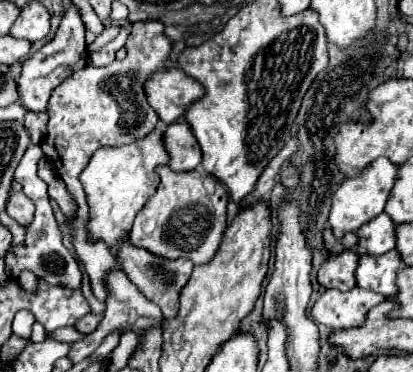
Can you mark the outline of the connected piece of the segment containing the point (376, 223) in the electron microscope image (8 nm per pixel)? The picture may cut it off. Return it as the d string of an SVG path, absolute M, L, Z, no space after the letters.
M386 212L378 214L358 230L358 254L384 254L396 248L396 226Z

